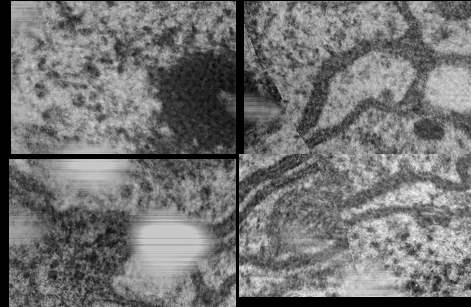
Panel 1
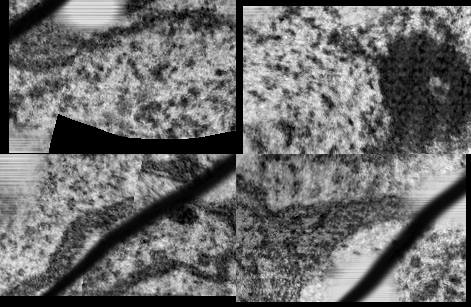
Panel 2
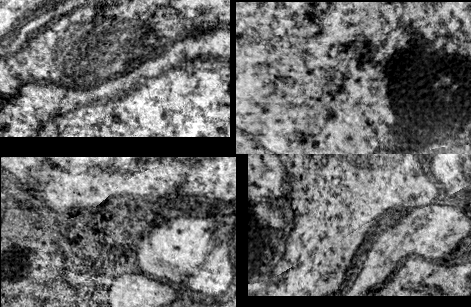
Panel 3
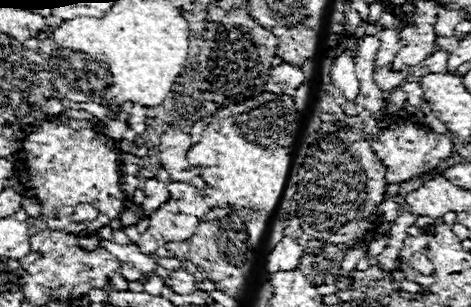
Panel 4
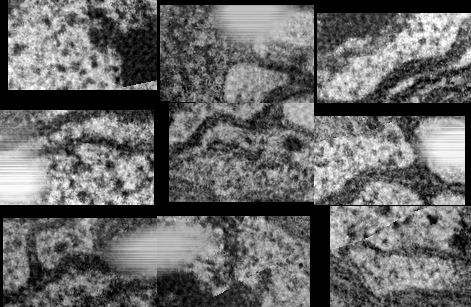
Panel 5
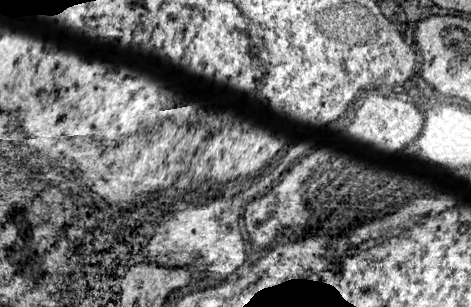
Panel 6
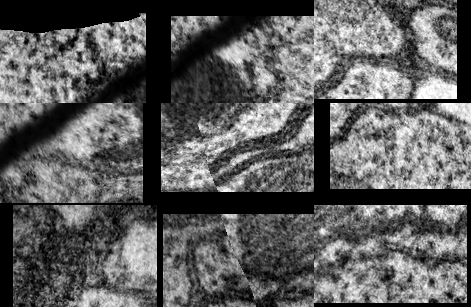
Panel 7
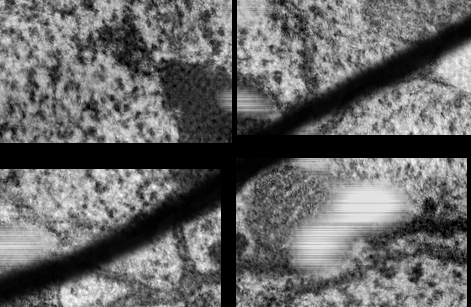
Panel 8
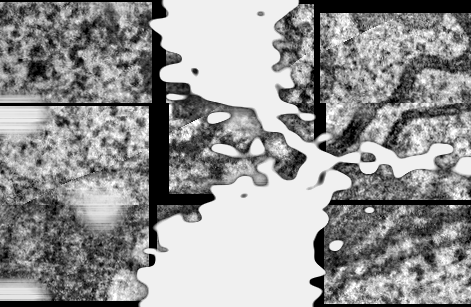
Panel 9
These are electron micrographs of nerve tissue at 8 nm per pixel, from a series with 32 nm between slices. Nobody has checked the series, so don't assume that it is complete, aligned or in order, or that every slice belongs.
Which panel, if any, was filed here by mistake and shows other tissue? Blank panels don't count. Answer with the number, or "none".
4

